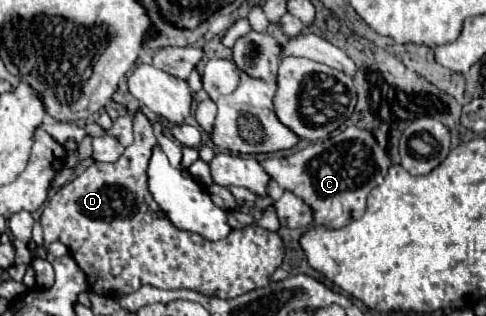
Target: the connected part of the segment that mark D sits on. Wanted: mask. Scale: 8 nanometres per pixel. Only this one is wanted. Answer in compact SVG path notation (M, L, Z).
M138 111L134 117L134 143L126 147L122 157L114 163L94 161L82 175L64 185L46 203L40 217L40 225L44 229L44 245L48 247L56 239L64 243L78 267L84 271L90 291L106 297L128 295L142 285L154 285L158 289L192 289L210 297L234 299L252 289L266 287L270 283L268 277L282 265L282 239L276 233L258 227L258 223L252 223L244 229L234 229L226 239L220 241L208 241L190 231L178 231L178 227L174 227L170 219L162 215L162 209L158 207L158 203L154 203L146 185L146 169L154 145L156 135L152 131L152 125L148 117Z

